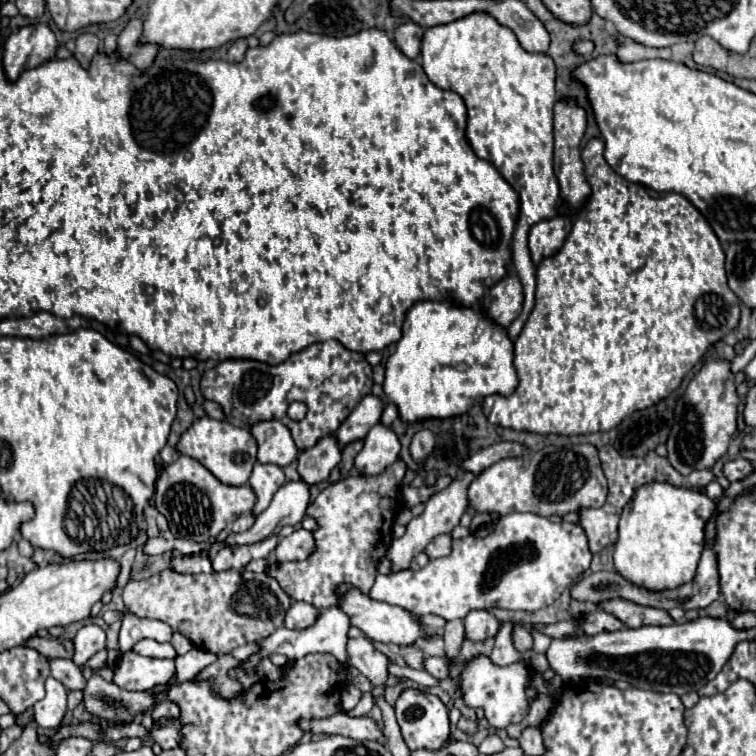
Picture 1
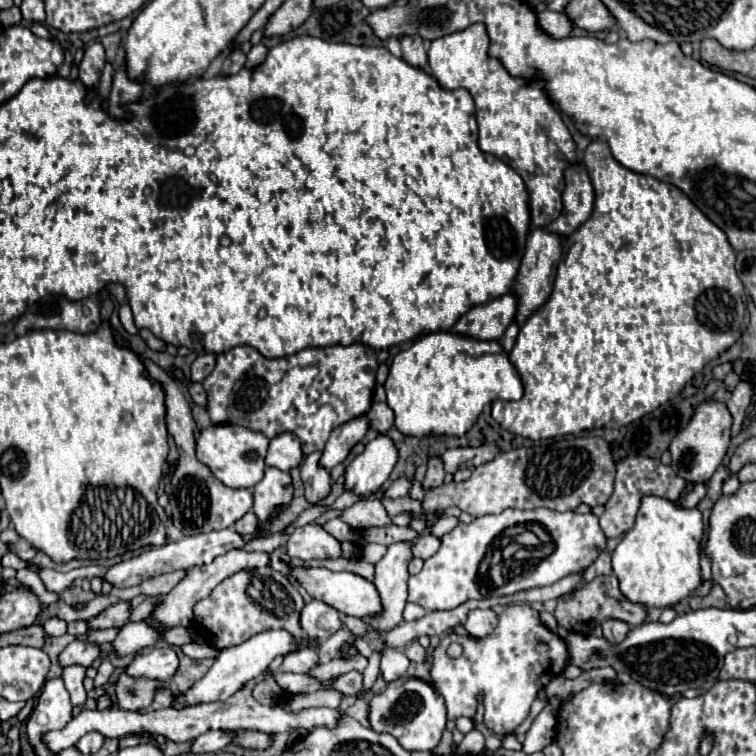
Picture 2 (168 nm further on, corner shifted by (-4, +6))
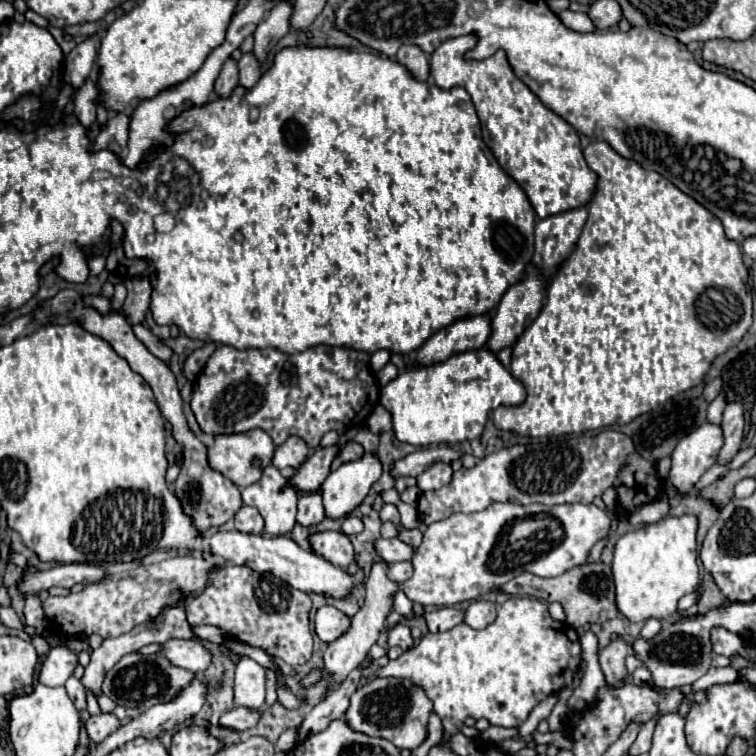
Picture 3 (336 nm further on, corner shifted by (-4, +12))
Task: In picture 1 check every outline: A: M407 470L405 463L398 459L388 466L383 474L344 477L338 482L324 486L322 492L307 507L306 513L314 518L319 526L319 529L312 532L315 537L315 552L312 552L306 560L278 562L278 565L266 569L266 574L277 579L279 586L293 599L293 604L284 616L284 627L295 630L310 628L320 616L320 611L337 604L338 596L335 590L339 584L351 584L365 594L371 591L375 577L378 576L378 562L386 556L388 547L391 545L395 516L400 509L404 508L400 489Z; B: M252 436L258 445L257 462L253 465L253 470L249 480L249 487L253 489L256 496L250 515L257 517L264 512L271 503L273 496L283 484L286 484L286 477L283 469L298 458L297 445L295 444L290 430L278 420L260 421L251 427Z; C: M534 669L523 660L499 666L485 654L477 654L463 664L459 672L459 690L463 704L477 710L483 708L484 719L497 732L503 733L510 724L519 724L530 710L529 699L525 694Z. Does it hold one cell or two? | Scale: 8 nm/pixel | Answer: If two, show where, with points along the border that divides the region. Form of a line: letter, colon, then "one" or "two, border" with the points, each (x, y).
A: two, border (293, 601), (306, 601), (320, 610)
B: two, border (257, 461), (261, 463), (274, 463), (282, 469)
C: one

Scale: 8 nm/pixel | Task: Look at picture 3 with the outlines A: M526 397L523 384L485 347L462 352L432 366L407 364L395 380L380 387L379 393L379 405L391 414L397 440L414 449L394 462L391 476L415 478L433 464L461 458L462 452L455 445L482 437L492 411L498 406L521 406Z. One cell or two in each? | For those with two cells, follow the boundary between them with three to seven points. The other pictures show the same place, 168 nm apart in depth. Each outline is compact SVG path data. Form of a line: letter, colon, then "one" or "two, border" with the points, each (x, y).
A: two, border (454, 446), (438, 444), (416, 447), (414, 449)

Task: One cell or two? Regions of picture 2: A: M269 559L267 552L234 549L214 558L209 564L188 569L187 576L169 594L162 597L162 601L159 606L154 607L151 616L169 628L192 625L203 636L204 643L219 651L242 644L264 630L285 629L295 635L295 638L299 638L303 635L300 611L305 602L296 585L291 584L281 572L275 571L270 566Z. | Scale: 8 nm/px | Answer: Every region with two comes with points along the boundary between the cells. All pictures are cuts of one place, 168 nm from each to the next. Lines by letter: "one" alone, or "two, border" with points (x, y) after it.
A: two, border (269, 565), (262, 565), (252, 569), (241, 569), (221, 580), (192, 606), (192, 624)

